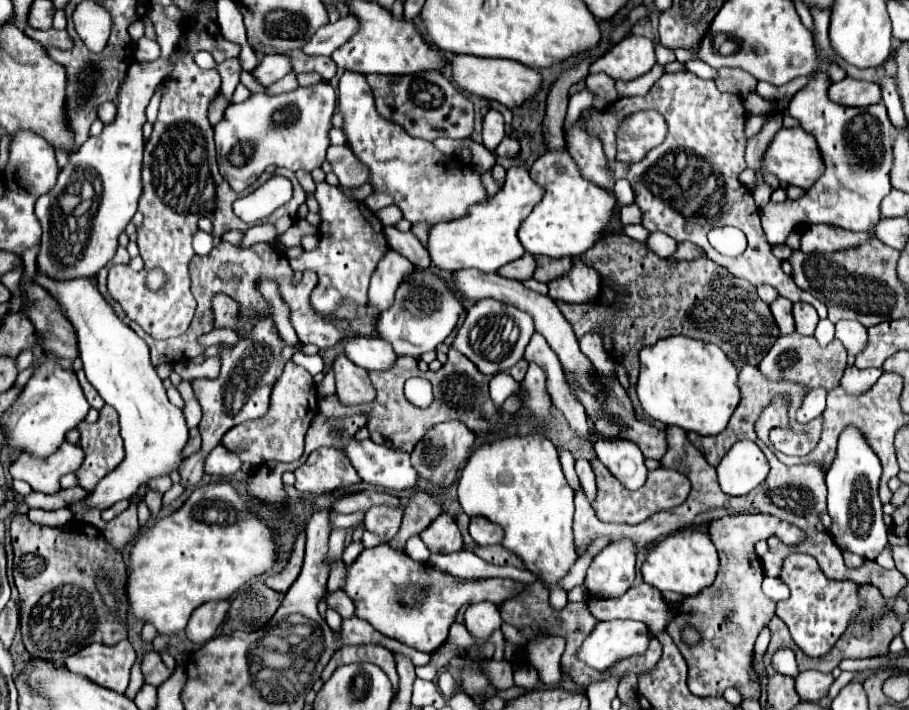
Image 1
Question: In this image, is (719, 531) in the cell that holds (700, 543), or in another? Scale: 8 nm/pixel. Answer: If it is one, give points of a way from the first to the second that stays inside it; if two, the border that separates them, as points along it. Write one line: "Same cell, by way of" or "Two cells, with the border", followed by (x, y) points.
Two cells, with the border (685, 598), (701, 593), (702, 589), (713, 585), (714, 579), (717, 577), (719, 557), (708, 532)

